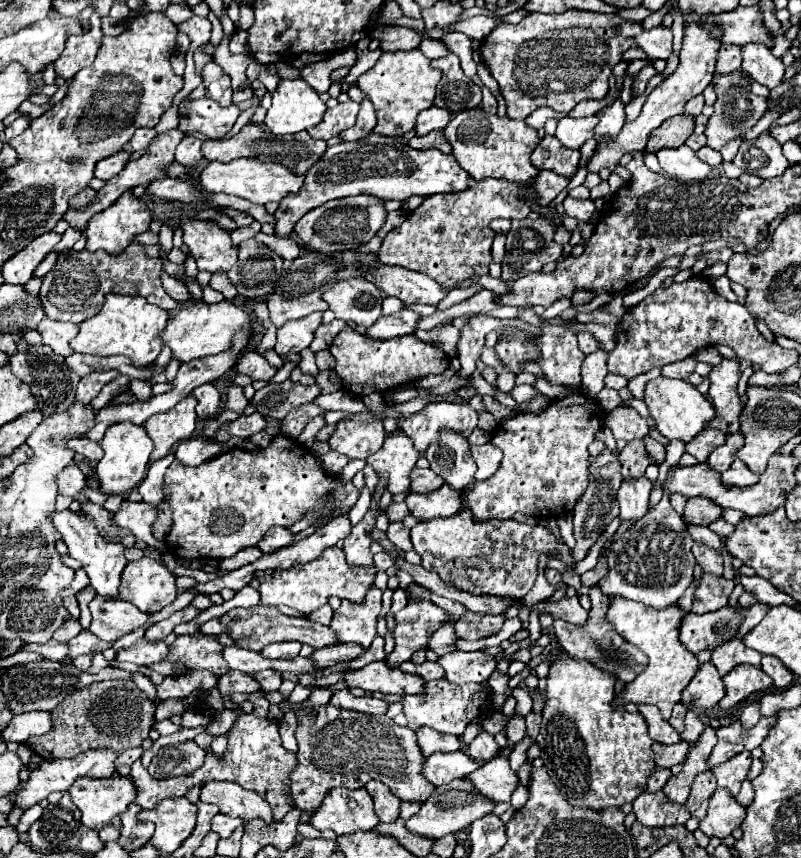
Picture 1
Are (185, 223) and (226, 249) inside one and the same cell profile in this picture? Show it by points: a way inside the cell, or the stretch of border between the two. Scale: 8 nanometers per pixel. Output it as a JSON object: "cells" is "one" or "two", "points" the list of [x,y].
{"cells":"one","points":[[205,236]]}

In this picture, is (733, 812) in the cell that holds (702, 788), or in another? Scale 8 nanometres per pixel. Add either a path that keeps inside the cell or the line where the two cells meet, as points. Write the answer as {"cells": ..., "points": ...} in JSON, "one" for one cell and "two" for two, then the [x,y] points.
{"cells":"two","points":[[701,821],[706,817],[710,798],[714,795],[714,792],[717,790],[717,787]]}

